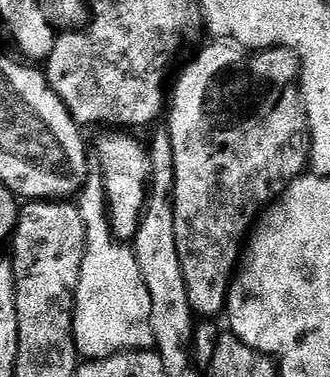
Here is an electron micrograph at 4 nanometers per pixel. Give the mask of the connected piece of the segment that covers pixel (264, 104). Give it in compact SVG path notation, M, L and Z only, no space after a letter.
M211 42L208 48L200 47L199 53L195 56L195 61L184 70L179 76L179 81L175 84L175 93L170 93L169 96L169 115L166 117L167 128L171 138L171 149L173 150L173 162L175 163L175 186L173 189L173 207L175 209L175 233L177 234L177 254L179 255L179 261L181 262L181 270L183 271L183 277L185 278L185 290L189 294L189 302L191 303L191 311L196 317L207 316L203 318L215 318L218 312L222 313L227 306L227 294L231 291L231 282L236 275L237 269L241 264L241 257L245 251L245 241L248 239L249 233L254 229L261 213L272 202L279 199L279 195L287 188L289 184L292 184L295 180L298 180L300 176L304 175L305 169L309 164L309 157L311 155L311 133L307 127L307 114L303 106L303 99L300 96L300 65L297 56L291 50L287 48L270 48L267 51L260 51L257 58L254 55L249 54L248 50L238 46L234 42Z

